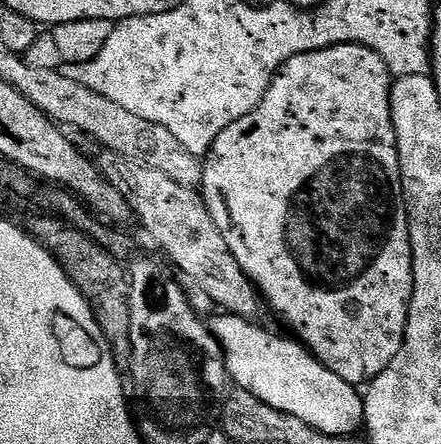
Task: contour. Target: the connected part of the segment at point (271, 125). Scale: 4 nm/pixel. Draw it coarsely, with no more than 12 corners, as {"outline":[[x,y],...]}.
{"outline":[[292,57],[200,194],[336,377],[400,353],[414,258],[392,76]]}

